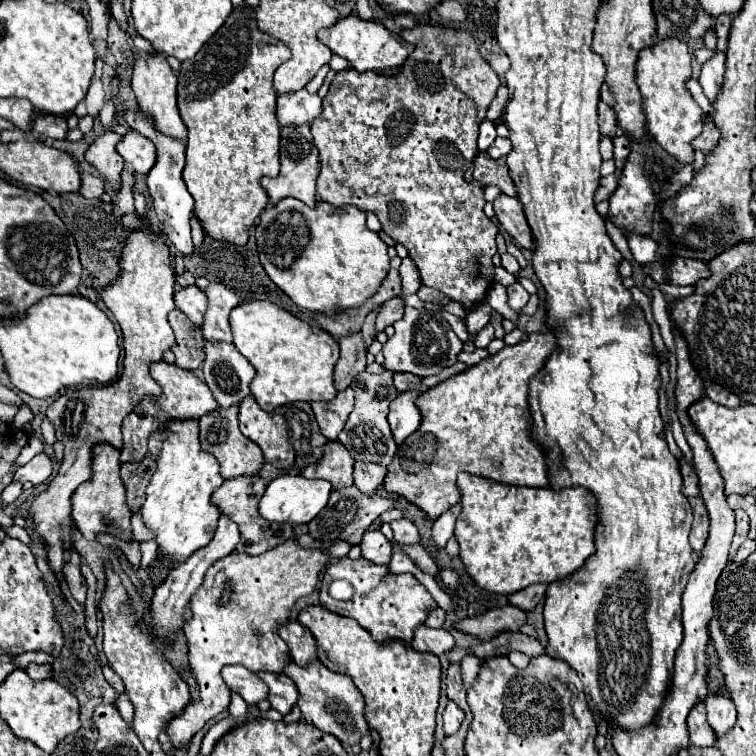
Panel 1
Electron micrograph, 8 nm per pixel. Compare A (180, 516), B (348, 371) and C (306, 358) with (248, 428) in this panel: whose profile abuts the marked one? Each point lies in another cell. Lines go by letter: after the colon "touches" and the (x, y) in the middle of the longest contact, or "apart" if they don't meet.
A: apart
B: apart
C: touches (278, 406)

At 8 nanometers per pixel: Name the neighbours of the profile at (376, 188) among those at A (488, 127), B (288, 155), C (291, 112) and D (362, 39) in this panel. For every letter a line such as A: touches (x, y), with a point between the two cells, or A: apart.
A: touches (478, 133)
B: touches (318, 160)
C: touches (320, 114)
D: touches (410, 43)

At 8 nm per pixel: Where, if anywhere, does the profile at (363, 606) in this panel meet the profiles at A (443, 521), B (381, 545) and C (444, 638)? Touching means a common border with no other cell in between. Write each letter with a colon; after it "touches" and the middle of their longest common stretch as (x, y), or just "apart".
A: apart
B: touches (374, 561)
C: touches (415, 632)

